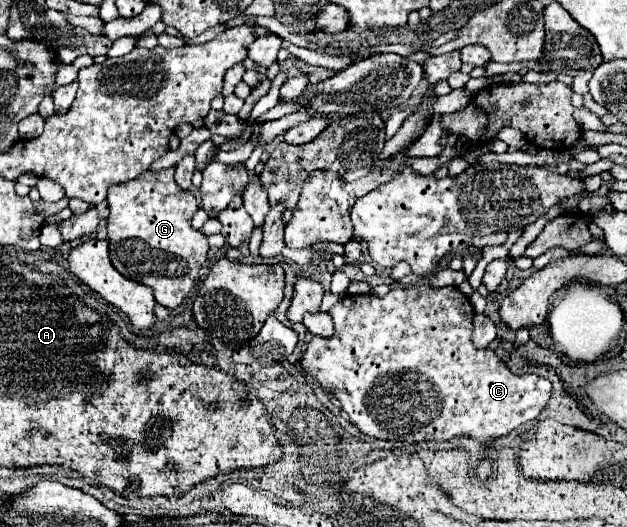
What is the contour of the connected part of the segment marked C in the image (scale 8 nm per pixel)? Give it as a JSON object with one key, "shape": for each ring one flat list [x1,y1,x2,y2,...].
{"shape":[[413,285,413,287,397,287,391,289,385,297,375,297,375,295,345,295,341,301,337,301,331,309,329,315,335,325,335,333,331,339,311,339,307,345,307,351,301,359,301,369,303,373,311,375,327,393,331,393,335,399,341,403,341,411,349,417,349,423,353,423,361,433,375,437,375,439,387,439,387,441,407,441,407,443,419,443,419,441,431,441,431,439,453,439,459,435,469,435,477,439,481,445,487,445,493,439,499,439,503,435,509,435,513,429,519,425,533,421,539,417,541,409,551,397,551,383,543,377,537,375,515,375,509,371,509,367,497,357,495,351,491,349,477,349,471,341,471,331,473,331,473,305,469,297,465,297,459,287,446,286,432,288,427,285]]}

